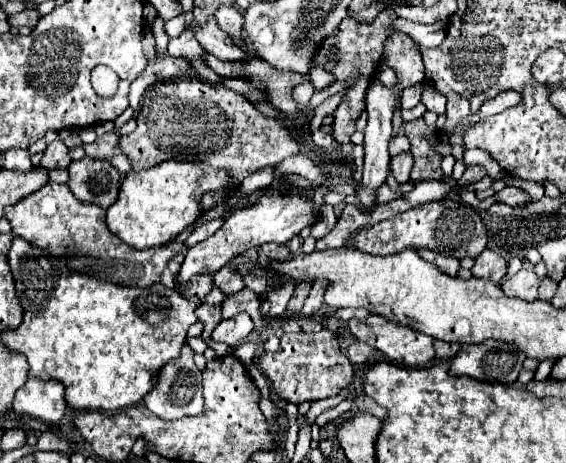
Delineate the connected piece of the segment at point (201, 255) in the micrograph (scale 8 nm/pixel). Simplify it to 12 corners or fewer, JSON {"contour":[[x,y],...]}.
{"contour":[[263,194],[189,248],[177,284],[317,222],[313,200]]}

